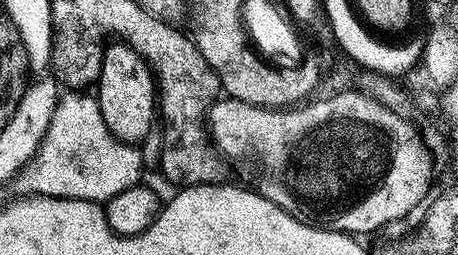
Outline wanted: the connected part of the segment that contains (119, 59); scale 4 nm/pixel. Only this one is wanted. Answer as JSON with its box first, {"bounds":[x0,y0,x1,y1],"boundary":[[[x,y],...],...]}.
{"bounds":[98,44,158,143],"boundary":[[[114,44],[105,48],[100,64],[98,100],[102,119],[106,119],[106,127],[116,136],[117,141],[140,143],[158,117],[158,87],[148,61],[130,46]]]}

